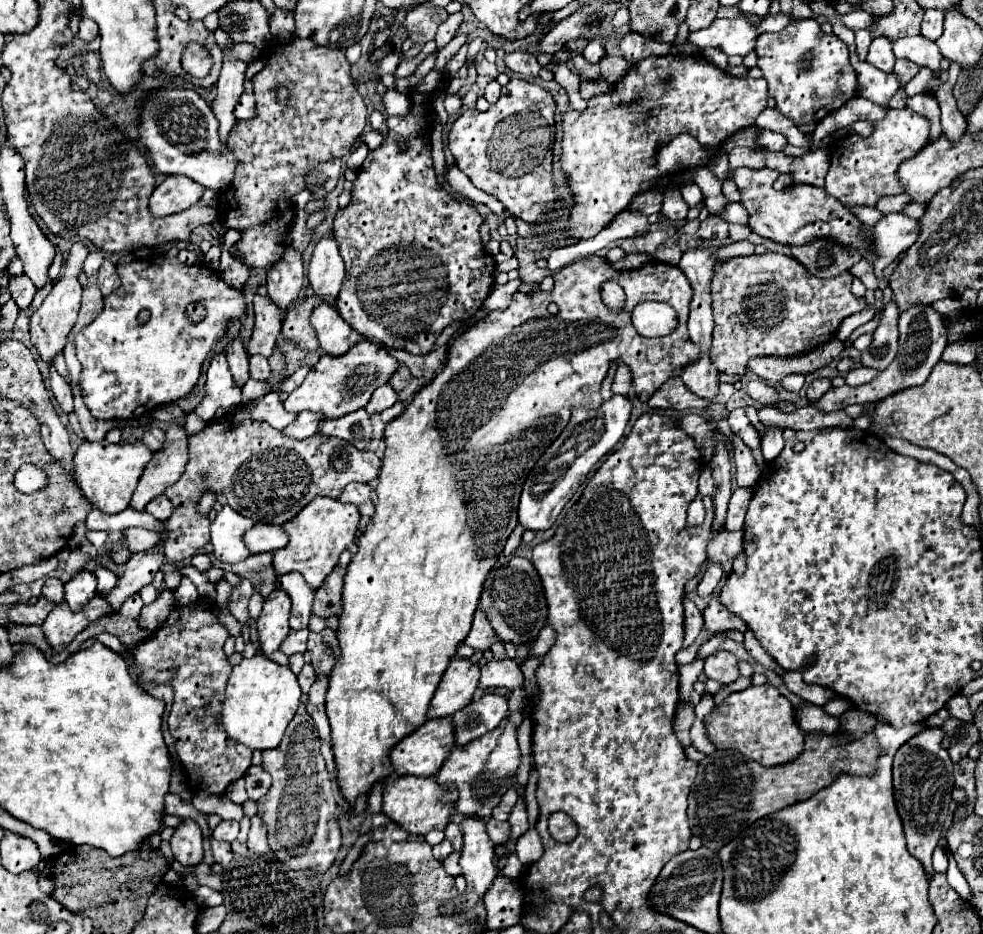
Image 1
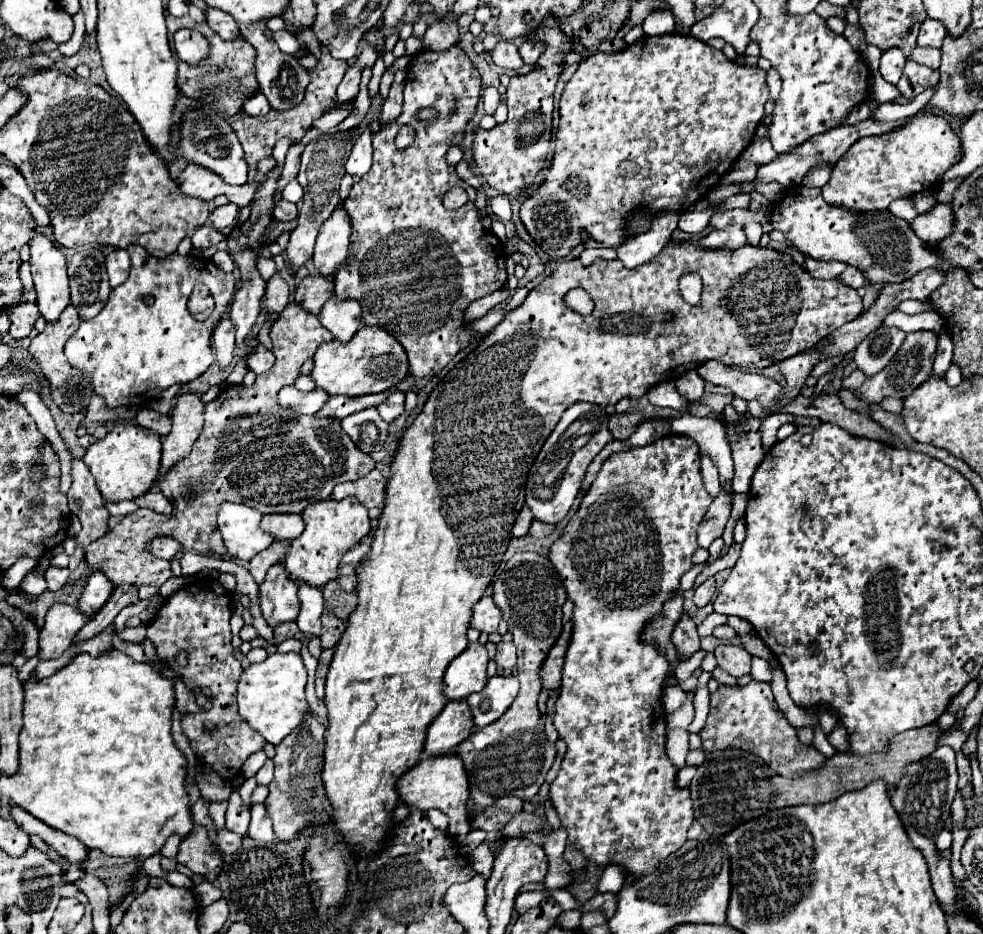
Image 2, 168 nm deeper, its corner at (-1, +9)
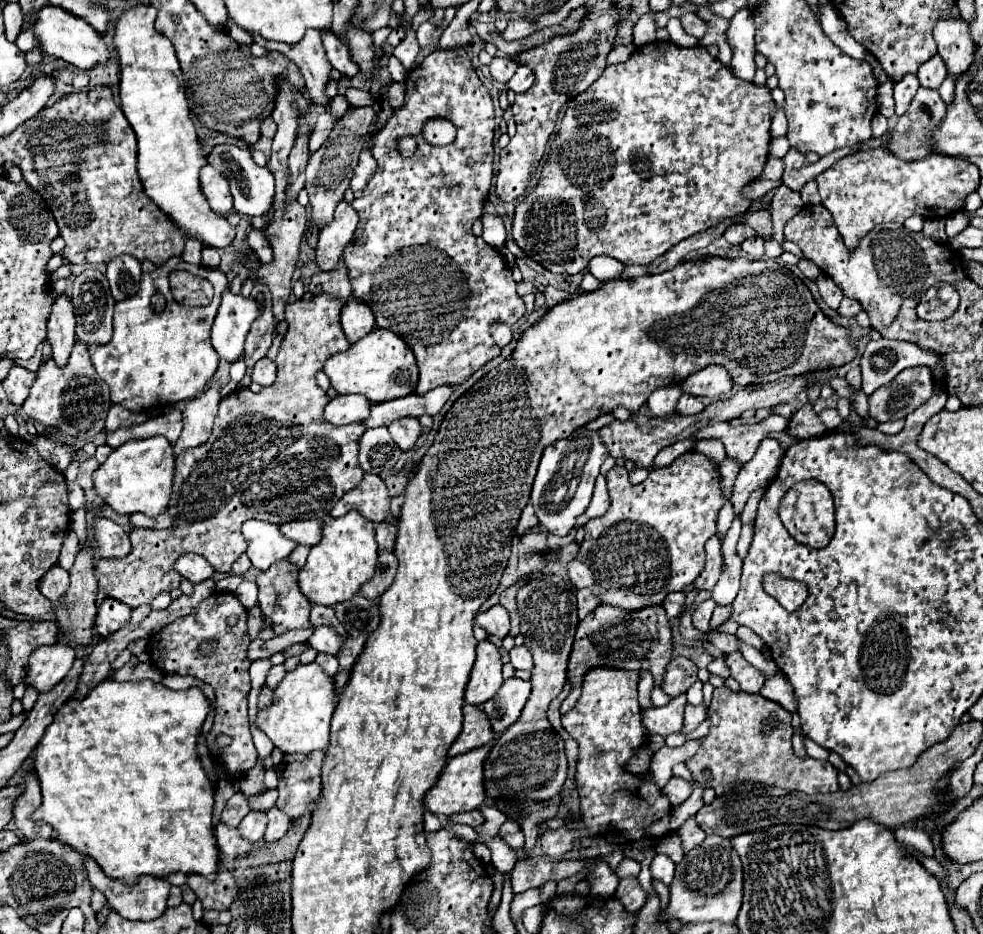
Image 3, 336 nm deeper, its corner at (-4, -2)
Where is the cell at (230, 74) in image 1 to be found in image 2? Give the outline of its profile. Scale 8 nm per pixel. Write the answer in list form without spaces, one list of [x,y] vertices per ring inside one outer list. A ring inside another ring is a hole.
[[[206,6],[204,8],[204,14],[206,14],[206,22],[208,26],[224,40],[232,40],[232,36],[238,36],[238,24],[232,20],[232,16],[228,16],[224,10],[220,8],[212,8],[212,6]]]

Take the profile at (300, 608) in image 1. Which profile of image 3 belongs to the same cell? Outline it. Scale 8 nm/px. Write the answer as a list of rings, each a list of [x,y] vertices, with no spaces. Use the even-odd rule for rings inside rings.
[[[319,625],[319,627],[315,627],[313,635],[309,637],[309,645],[315,651],[319,651],[319,653],[331,653],[331,655],[335,655],[343,643],[341,643],[339,635],[335,633],[335,629]]]

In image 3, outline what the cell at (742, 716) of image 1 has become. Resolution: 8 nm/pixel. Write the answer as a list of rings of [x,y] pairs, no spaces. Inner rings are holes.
[[[717,687],[713,691],[713,699],[709,705],[711,729],[703,737],[703,743],[685,765],[691,769],[695,779],[703,787],[713,787],[717,795],[727,791],[739,781],[761,781],[769,785],[777,785],[787,791],[801,793],[833,793],[839,791],[837,769],[819,759],[799,759],[791,749],[791,713],[783,709],[779,703],[765,699],[763,695],[749,693],[733,693],[729,687]],[[711,769],[713,779],[705,781],[701,771]]]

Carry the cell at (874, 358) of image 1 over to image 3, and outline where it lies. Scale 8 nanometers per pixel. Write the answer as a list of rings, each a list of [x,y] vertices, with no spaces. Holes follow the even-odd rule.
[[[885,337],[877,341],[869,341],[861,355],[861,373],[863,373],[861,389],[865,395],[871,395],[875,389],[887,385],[897,373],[901,373],[907,367],[915,367],[915,365],[931,367],[935,379],[943,381],[943,359],[939,359],[939,355],[931,355],[929,351],[923,351],[921,347],[915,347],[915,343],[907,343],[907,341],[893,341]]]

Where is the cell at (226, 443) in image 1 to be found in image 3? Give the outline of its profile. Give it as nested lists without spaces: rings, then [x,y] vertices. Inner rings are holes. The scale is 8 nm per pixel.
[[[313,297],[311,301],[305,301],[305,299],[297,299],[293,303],[289,303],[285,307],[285,321],[289,323],[289,331],[287,335],[283,337],[281,341],[281,347],[279,347],[279,353],[277,353],[277,379],[273,385],[269,387],[263,387],[259,393],[253,393],[251,389],[235,389],[231,395],[223,397],[221,403],[219,403],[219,413],[215,417],[215,425],[213,425],[213,431],[211,431],[211,437],[199,445],[199,447],[193,447],[193,449],[187,449],[183,451],[177,459],[175,459],[175,475],[173,475],[173,493],[171,493],[171,503],[169,503],[169,513],[173,517],[173,527],[169,529],[139,529],[139,527],[133,527],[129,531],[129,541],[131,541],[131,553],[123,559],[99,559],[97,565],[95,565],[95,575],[97,575],[97,581],[99,581],[99,591],[97,591],[97,605],[101,605],[101,601],[105,597],[113,597],[125,605],[129,605],[131,609],[143,605],[143,603],[151,603],[151,599],[159,593],[159,591],[171,591],[171,589],[177,589],[179,587],[179,581],[181,581],[181,575],[175,573],[173,569],[173,563],[179,555],[183,553],[197,553],[197,555],[203,555],[211,567],[215,567],[215,571],[221,571],[221,573],[227,573],[231,571],[231,565],[235,563],[235,559],[245,553],[247,549],[247,543],[241,535],[241,523],[247,521],[247,519],[259,519],[259,521],[267,521],[267,523],[275,523],[275,525],[281,525],[281,523],[287,523],[287,521],[305,521],[305,519],[325,519],[331,511],[331,507],[351,489],[355,489],[365,471],[359,467],[359,461],[357,461],[357,441],[361,437],[361,433],[365,431],[365,427],[361,423],[351,423],[351,425],[341,425],[341,427],[335,427],[331,423],[325,423],[323,419],[323,407],[327,405],[329,397],[325,395],[325,391],[321,391],[315,383],[315,373],[319,369],[323,369],[323,363],[327,361],[327,357],[335,355],[335,353],[341,353],[341,351],[347,351],[349,343],[341,331],[341,325],[339,325],[339,313],[341,313],[341,307],[343,303],[339,303],[337,299],[331,299],[331,297]]]

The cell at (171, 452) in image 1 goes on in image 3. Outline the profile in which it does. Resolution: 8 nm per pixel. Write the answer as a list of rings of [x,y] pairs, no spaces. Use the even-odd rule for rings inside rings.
[[[209,385],[201,395],[193,397],[187,403],[187,407],[183,411],[183,433],[173,447],[175,455],[179,455],[185,449],[199,447],[209,439],[219,401],[221,401],[219,387]]]

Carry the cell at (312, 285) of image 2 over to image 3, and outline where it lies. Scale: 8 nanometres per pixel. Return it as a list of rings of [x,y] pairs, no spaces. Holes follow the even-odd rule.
[[[343,261],[333,271],[327,271],[327,273],[317,269],[315,275],[311,277],[309,293],[311,295],[331,295],[331,297],[347,303],[351,297],[351,285],[349,285],[347,269],[345,269]]]

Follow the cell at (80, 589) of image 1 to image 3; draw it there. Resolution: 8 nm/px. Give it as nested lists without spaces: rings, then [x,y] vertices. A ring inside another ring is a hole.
[[[105,599],[97,609],[95,629],[101,637],[107,637],[109,633],[127,625],[129,617],[131,617],[131,607],[127,607],[125,603],[119,603],[117,599]]]

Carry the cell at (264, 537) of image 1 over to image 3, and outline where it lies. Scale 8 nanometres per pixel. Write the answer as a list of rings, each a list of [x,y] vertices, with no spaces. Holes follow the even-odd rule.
[[[295,521],[295,523],[283,523],[279,525],[279,529],[287,539],[311,547],[321,539],[321,525],[323,525],[321,521]]]

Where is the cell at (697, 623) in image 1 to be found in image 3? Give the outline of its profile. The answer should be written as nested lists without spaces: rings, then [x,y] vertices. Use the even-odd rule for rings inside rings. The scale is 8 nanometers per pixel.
[[[687,657],[671,659],[671,663],[667,665],[663,691],[671,697],[677,697],[677,695],[685,693],[691,687],[691,683],[697,681],[697,671],[699,671],[699,667]]]

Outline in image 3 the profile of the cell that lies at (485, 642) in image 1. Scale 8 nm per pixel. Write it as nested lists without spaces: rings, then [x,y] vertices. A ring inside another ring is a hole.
[[[493,605],[489,611],[483,611],[475,617],[477,625],[483,627],[489,635],[503,639],[509,633],[509,613],[503,605]]]

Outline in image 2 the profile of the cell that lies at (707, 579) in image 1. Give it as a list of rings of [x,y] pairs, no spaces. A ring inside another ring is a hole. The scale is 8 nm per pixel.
[[[714,576],[712,578],[708,578],[704,584],[700,584],[696,590],[694,590],[694,604],[698,606],[698,608],[704,608],[710,600],[712,600],[712,596],[716,594],[716,580],[714,580]]]

